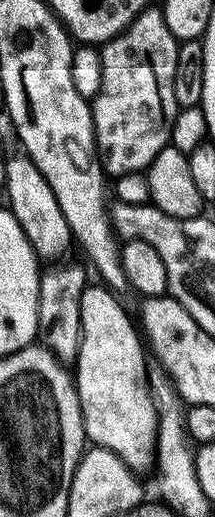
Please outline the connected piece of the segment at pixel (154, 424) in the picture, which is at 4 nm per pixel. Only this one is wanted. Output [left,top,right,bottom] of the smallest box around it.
[73,283,161,471]

